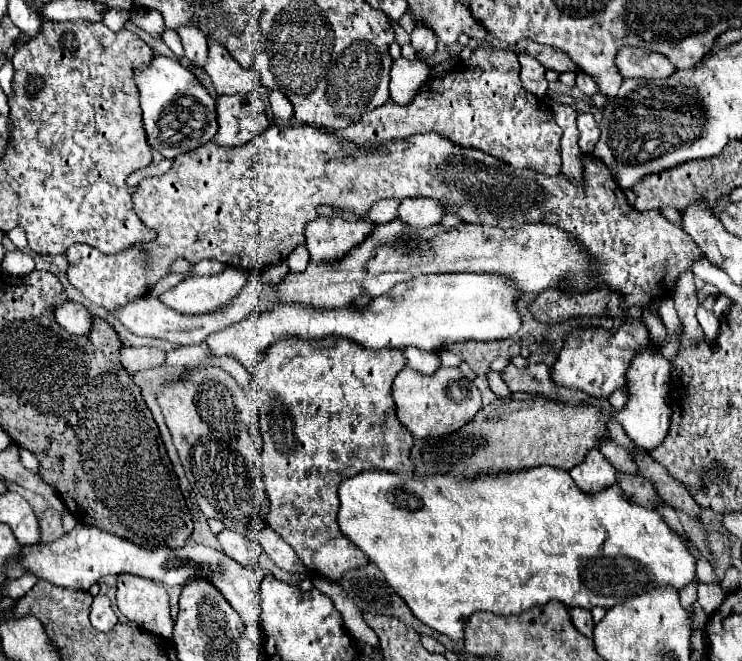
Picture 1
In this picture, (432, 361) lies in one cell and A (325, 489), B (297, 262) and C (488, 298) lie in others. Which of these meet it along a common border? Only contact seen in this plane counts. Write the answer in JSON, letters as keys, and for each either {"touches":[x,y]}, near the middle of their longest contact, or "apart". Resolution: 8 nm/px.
{"A":{"touches":[406,357]},"B":"apart","C":{"touches":[421,348]}}

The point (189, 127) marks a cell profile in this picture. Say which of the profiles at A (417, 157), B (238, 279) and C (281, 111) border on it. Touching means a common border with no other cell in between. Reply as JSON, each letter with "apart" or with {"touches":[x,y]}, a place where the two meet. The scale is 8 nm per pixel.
{"A":{"touches":[192,148]},"B":"apart","C":"apart"}

